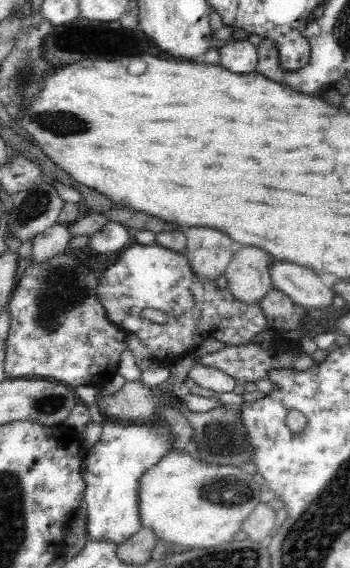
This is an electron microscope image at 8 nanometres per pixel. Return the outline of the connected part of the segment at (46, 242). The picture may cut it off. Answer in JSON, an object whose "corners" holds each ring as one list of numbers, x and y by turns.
{"corners":[[54,223,34,237,30,262,42,264,67,250,70,238,68,223]]}

